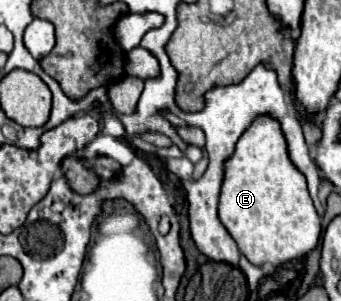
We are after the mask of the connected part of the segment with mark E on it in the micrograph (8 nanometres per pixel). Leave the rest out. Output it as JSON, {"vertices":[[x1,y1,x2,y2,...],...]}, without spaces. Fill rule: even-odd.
{"vertices":[[258,116,236,142,234,154,224,162,218,218,238,244,240,252,256,266,262,266,264,262,280,266,294,258,302,258,316,248,322,230,320,216,314,210,304,174,292,164,292,160,288,160,288,144,284,140,284,132,280,132,280,124,276,124,272,116]]}

